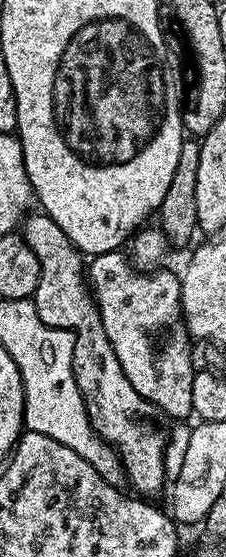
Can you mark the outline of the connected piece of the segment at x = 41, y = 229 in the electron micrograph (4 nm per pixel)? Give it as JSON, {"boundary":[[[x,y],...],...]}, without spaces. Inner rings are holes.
{"boundary":[[[43,210],[33,211],[23,221],[22,235],[30,250],[34,250],[40,267],[40,277],[34,297],[38,318],[42,318],[46,326],[66,328],[74,333],[72,369],[76,372],[76,385],[82,394],[82,402],[86,406],[86,414],[92,423],[93,433],[102,437],[107,444],[111,444],[112,449],[118,453],[120,463],[124,466],[127,483],[129,485],[132,483],[141,497],[152,498],[155,492],[160,492],[164,488],[164,447],[168,444],[168,436],[160,425],[161,417],[156,407],[146,398],[142,398],[142,394],[138,394],[134,386],[130,386],[130,378],[126,378],[122,362],[118,362],[118,354],[114,354],[114,346],[110,346],[110,338],[106,338],[106,326],[102,326],[96,298],[86,283],[85,257],[74,246],[74,242],[66,238],[62,226],[58,226],[58,222],[54,222]]]}

